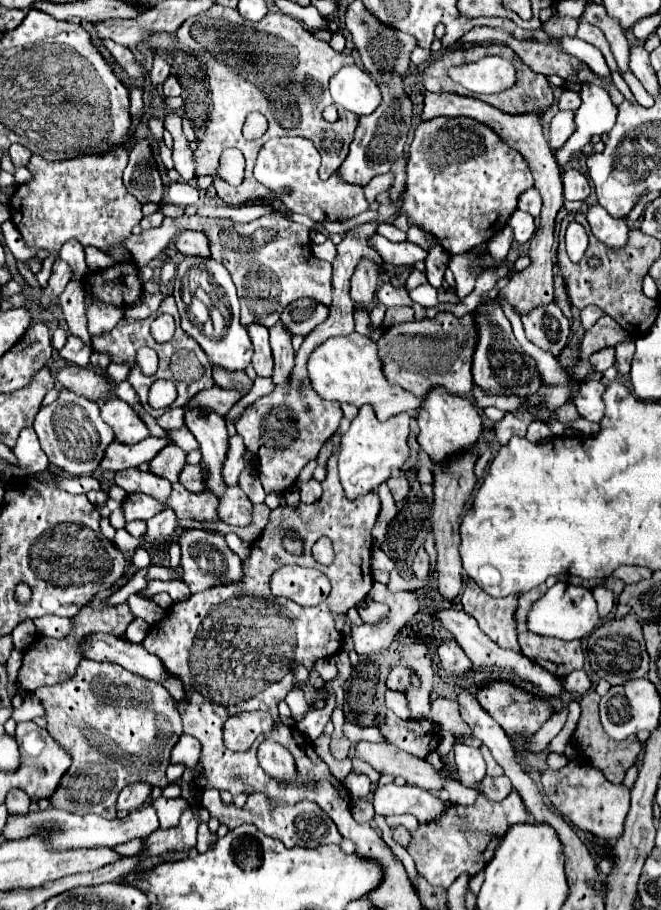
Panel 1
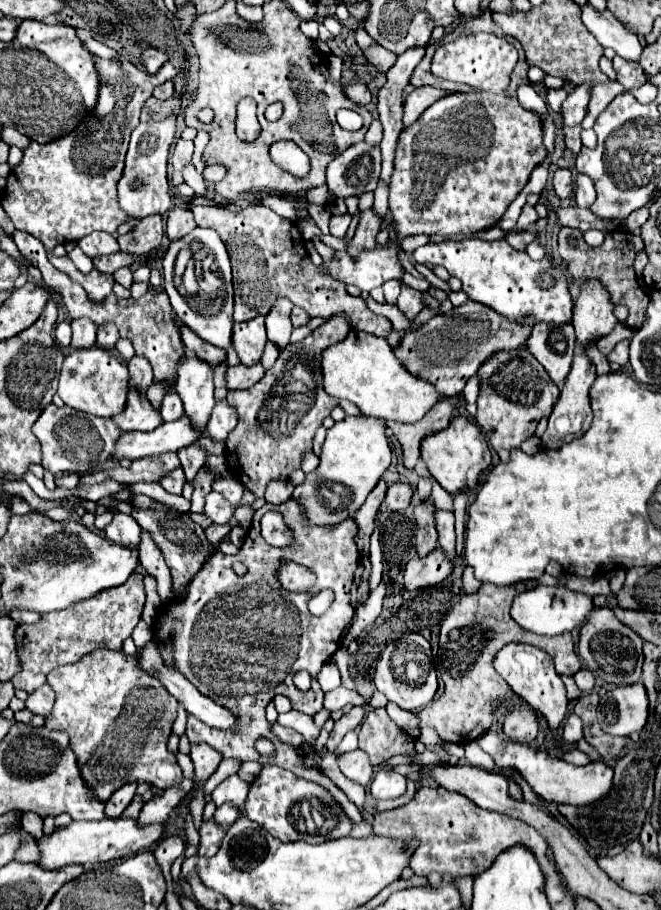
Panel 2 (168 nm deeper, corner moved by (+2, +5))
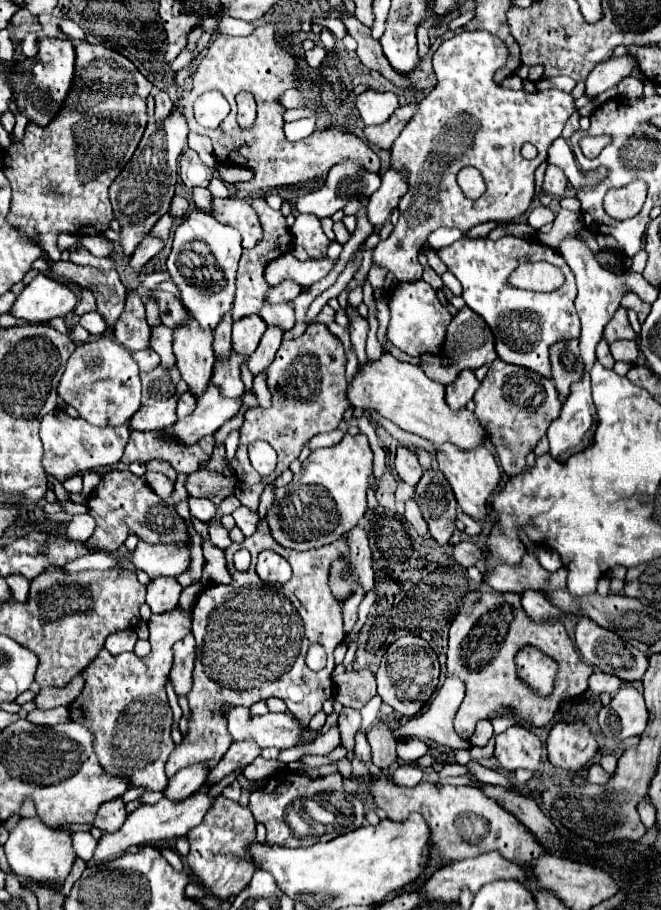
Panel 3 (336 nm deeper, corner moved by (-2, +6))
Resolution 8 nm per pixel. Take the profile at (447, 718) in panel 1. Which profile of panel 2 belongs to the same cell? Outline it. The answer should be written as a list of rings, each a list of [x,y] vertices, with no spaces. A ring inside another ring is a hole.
[[[482,584],[478,592],[462,596],[462,600],[452,608],[452,612],[446,616],[446,620],[440,626],[436,672],[440,672],[444,680],[444,694],[438,700],[424,706],[418,712],[418,716],[420,716],[420,726],[432,726],[446,742],[464,746],[476,740],[478,736],[482,736],[494,720],[492,716],[494,708],[500,704],[504,704],[510,710],[510,714],[506,716],[506,732],[510,732],[510,738],[528,744],[536,738],[538,734],[536,714],[530,708],[518,704],[518,698],[512,694],[508,684],[492,668],[492,658],[502,648],[502,644],[522,642],[544,650],[554,660],[554,668],[558,674],[572,676],[582,668],[570,632],[550,638],[550,636],[538,636],[534,632],[524,632],[524,628],[518,628],[518,624],[510,618],[510,604],[516,594],[520,592],[514,586],[498,588],[492,584]]]

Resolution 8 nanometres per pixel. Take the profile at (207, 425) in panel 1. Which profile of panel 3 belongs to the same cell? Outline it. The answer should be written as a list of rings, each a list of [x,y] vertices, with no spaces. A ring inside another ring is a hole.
[[[186,313],[186,321],[174,329],[174,355],[176,365],[182,373],[182,379],[190,385],[190,391],[200,397],[212,377],[214,367],[214,351],[212,351],[214,333],[202,331],[190,313]]]

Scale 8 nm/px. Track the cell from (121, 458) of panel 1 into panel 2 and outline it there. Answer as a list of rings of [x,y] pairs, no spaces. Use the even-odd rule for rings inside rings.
[[[186,416],[174,422],[162,422],[152,432],[124,432],[116,446],[112,460],[120,462],[122,458],[140,460],[146,456],[158,456],[164,452],[178,452],[184,446],[190,446],[198,440],[198,432],[190,426]]]

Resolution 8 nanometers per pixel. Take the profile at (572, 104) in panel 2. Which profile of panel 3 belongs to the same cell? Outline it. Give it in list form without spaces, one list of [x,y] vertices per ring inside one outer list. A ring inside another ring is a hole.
[[[626,53],[622,57],[610,57],[606,63],[598,63],[594,71],[586,79],[586,97],[594,99],[598,93],[618,85],[624,77],[628,77],[638,67],[638,59]]]

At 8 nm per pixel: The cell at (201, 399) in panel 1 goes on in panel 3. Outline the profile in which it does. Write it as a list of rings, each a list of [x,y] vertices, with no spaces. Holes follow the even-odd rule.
[[[268,325],[268,329],[264,331],[262,335],[262,341],[256,349],[254,355],[248,357],[248,369],[256,375],[264,369],[270,367],[270,363],[274,361],[274,355],[282,343],[282,335],[284,335],[284,329],[282,327],[276,327],[276,325]]]

